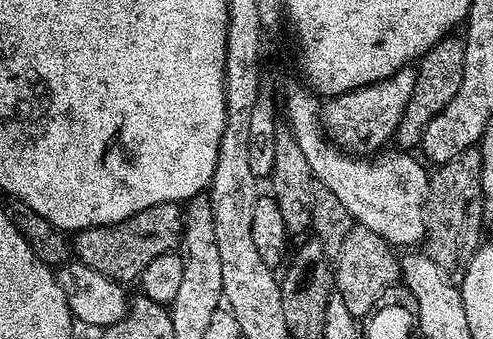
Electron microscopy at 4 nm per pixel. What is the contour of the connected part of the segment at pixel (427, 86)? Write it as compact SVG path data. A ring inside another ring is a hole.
M440 37L423 56L417 60L415 67L415 84L413 95L405 105L405 111L399 122L399 130L395 132L394 142L399 142L403 149L415 149L420 146L425 125L433 121L433 117L442 115L445 105L457 97L457 89L461 89L461 77L465 77L465 45L463 39Z

